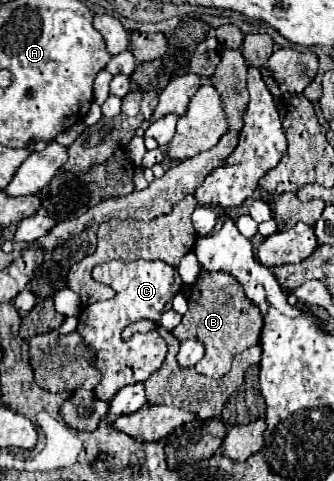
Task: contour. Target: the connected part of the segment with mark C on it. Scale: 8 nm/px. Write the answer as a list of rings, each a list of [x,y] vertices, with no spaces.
[[[137,260],[137,262],[105,262],[93,268],[93,278],[109,286],[117,292],[115,298],[105,302],[95,302],[83,308],[79,316],[77,332],[81,332],[83,340],[95,350],[95,364],[103,372],[101,382],[95,386],[95,396],[99,400],[111,400],[121,388],[137,382],[145,382],[155,370],[161,368],[165,356],[167,356],[167,344],[159,336],[157,328],[151,334],[143,334],[141,338],[133,338],[125,342],[121,338],[121,332],[127,324],[149,318],[155,322],[155,326],[161,324],[161,314],[165,310],[171,310],[173,296],[181,290],[183,282],[177,272],[177,268],[159,262],[159,260]]]

